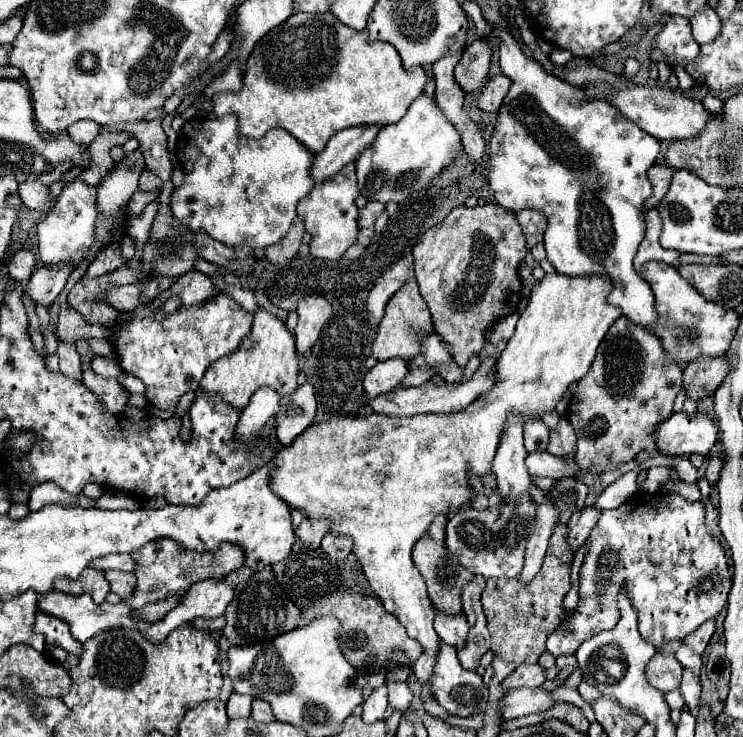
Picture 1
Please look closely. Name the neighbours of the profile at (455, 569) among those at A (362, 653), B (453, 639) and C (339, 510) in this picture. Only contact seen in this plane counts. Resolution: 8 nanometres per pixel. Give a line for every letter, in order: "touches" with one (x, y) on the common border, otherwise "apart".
A: apart
B: touches (445, 612)
C: touches (413, 561)

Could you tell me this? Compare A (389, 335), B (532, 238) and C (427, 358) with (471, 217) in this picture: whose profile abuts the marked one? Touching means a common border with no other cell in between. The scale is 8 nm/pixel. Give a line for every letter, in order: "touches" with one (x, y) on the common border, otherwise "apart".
A: touches (425, 303)
B: touches (521, 230)
C: touches (444, 345)

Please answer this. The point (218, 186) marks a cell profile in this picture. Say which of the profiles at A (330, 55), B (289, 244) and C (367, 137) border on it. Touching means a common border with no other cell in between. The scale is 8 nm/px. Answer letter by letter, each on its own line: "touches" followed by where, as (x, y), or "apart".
A: touches (265, 133)
B: touches (284, 236)
C: touches (311, 170)

